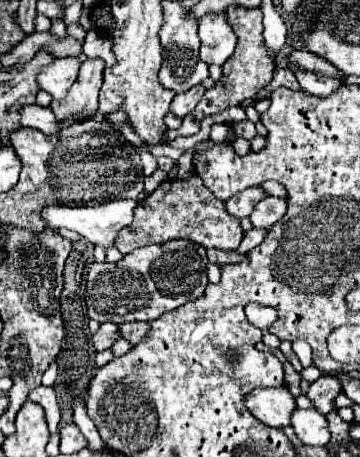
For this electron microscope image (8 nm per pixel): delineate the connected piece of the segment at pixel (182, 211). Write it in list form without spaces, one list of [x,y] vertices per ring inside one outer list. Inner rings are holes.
[[[199,175],[189,177],[187,181],[181,179],[167,179],[163,181],[147,199],[139,201],[135,207],[135,219],[129,227],[119,231],[115,247],[127,255],[135,247],[145,247],[151,243],[167,243],[171,239],[189,239],[205,249],[221,249],[233,251],[239,247],[243,239],[241,221],[233,219],[225,211],[225,203],[217,199],[201,181]]]

